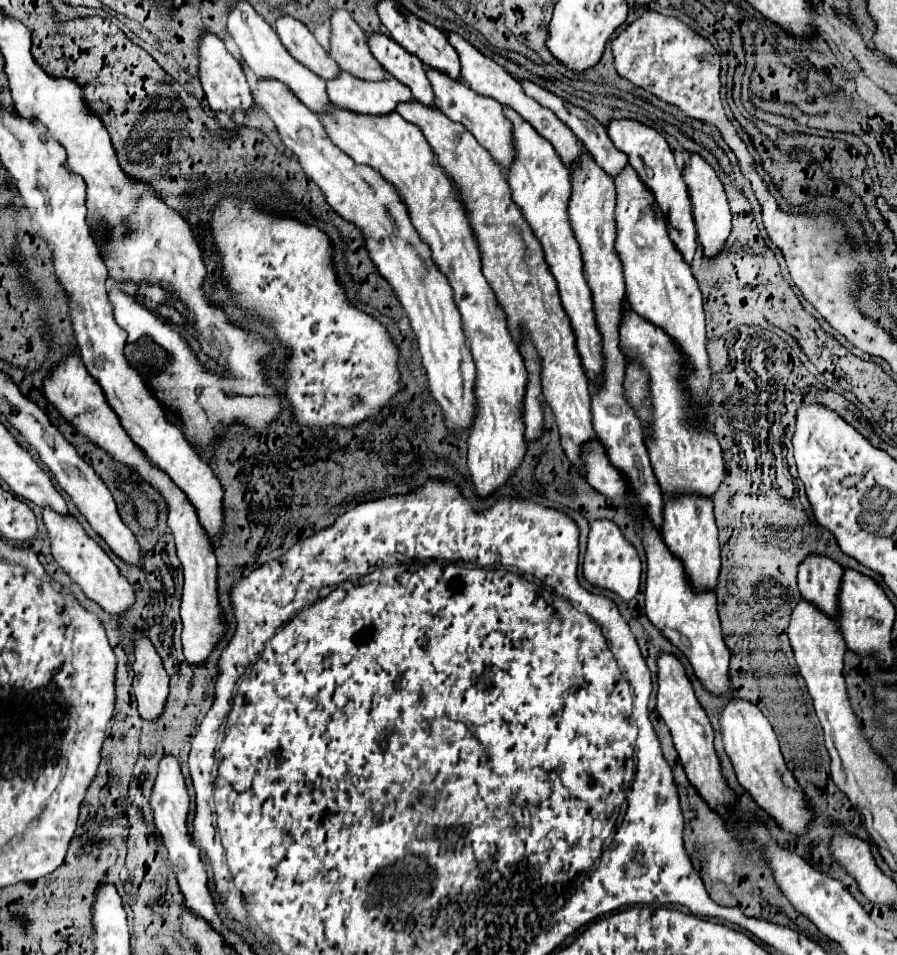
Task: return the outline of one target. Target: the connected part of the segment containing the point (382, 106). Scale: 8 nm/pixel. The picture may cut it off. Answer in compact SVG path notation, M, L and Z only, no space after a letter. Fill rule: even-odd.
M340 70L340 74L326 82L328 98L346 110L362 114L388 114L396 108L396 102L412 100L408 86L396 78L386 78L380 82L370 82Z

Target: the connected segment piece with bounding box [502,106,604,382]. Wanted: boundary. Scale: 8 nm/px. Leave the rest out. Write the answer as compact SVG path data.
M502 106L504 116L512 122L512 144L514 144L514 160L508 168L508 184L512 190L512 200L522 210L522 216L528 220L534 236L542 244L546 254L546 262L558 282L562 306L572 322L576 334L576 346L582 358L582 366L592 382L598 382L598 374L602 370L602 338L596 330L594 310L592 310L592 294L588 282L582 272L582 254L574 232L568 224L568 198L570 198L570 172L552 150L552 144L546 138L540 138L520 114L516 114L510 106Z

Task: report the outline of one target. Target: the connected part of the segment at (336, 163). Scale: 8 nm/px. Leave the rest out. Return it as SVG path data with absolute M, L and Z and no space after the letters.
M260 78L252 98L254 106L272 118L282 142L298 156L302 170L312 182L320 186L328 204L342 218L362 228L370 258L374 260L378 272L394 288L402 308L410 318L422 354L422 364L426 368L430 392L442 406L448 428L454 432L460 428L470 428L474 418L476 376L472 354L466 348L466 338L460 326L460 312L452 300L450 282L430 258L428 246L420 240L416 228L410 222L406 204L400 200L394 186L388 184L376 170L366 164L356 164L348 154L334 146L316 114L306 104L302 104L284 82L274 78Z

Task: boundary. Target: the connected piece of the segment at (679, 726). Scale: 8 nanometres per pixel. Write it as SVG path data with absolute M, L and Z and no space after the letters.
M660 652L656 664L658 664L658 712L672 732L674 746L680 754L684 770L690 778L690 782L696 786L696 790L704 796L704 800L714 810L718 810L720 814L726 816L726 808L732 804L732 798L736 798L736 794L728 788L726 780L720 774L720 762L718 762L718 756L716 756L714 744L712 744L714 730L712 730L698 698L694 696L694 688L686 674L686 668L682 666L678 656L668 654L668 652Z

